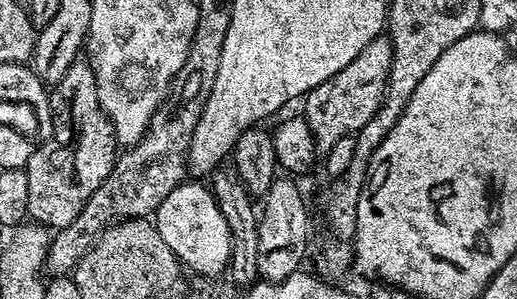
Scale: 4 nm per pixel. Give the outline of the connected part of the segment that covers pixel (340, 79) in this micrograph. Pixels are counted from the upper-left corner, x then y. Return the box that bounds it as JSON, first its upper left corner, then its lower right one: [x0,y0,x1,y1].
[301,35,391,147]

